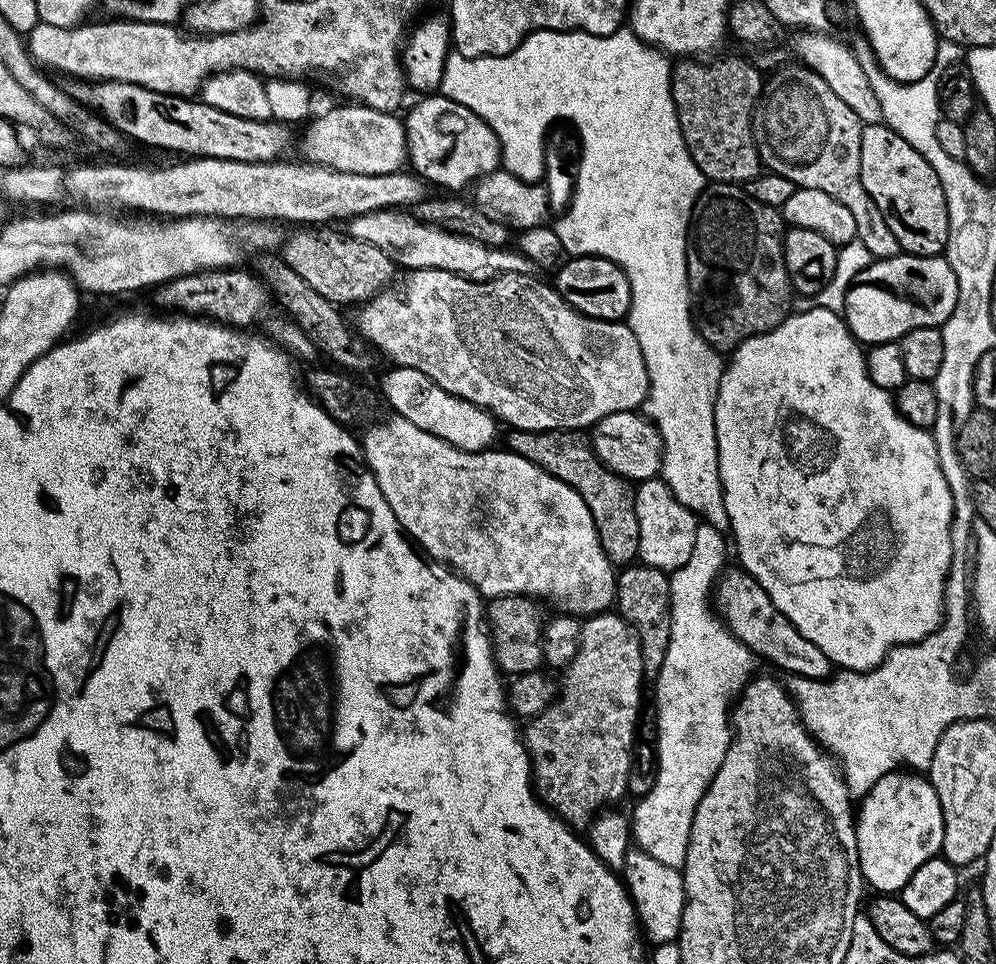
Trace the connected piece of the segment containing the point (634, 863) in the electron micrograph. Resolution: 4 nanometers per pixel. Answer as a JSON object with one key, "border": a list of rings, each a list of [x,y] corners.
{"border":[[[633,846],[628,849],[624,859],[622,879],[632,897],[632,907],[636,910],[643,935],[649,941],[652,939],[653,945],[677,943],[682,926],[682,910],[686,902],[683,871],[666,866],[663,862],[650,858],[650,854],[646,854],[641,848]]]}

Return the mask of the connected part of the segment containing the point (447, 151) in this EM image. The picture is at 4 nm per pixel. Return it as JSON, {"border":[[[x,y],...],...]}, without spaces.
{"border":[[[428,94],[413,106],[408,112],[408,117],[403,117],[405,128],[405,141],[408,144],[408,157],[410,168],[421,181],[438,184],[448,190],[467,189],[469,185],[480,179],[481,176],[489,176],[491,172],[501,167],[500,143],[494,130],[474,110],[454,102],[449,96],[443,94]]]}

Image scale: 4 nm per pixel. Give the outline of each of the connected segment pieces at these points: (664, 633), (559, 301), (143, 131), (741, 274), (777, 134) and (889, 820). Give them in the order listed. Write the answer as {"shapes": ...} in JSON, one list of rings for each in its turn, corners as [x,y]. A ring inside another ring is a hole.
{"shapes":[[[[631,564],[623,567],[617,573],[614,604],[617,613],[631,625],[639,636],[645,679],[654,680],[660,675],[660,670],[665,664],[672,629],[669,575],[648,565]]],[[[414,268],[403,273],[400,281],[389,283],[368,297],[355,309],[355,331],[364,340],[373,344],[375,351],[381,357],[392,360],[393,365],[401,368],[413,368],[422,370],[426,378],[438,382],[442,390],[462,398],[466,402],[476,405],[477,408],[485,408],[496,417],[497,421],[504,420],[512,430],[522,432],[545,432],[546,430],[588,430],[606,414],[618,414],[639,409],[648,396],[648,371],[646,370],[642,350],[638,346],[638,340],[628,329],[627,323],[619,320],[599,320],[590,318],[578,310],[574,310],[565,300],[559,296],[551,283],[543,284],[535,280],[528,272],[503,272],[501,276],[495,276],[492,280],[468,280],[459,276],[457,272],[450,270],[434,270],[433,268]]],[[[74,80],[69,83],[68,91],[77,103],[98,111],[102,118],[134,142],[180,152],[179,155],[188,158],[214,157],[216,160],[273,163],[290,144],[289,129],[279,121],[238,118],[203,100],[162,94],[136,83]]],[[[709,183],[696,199],[688,222],[688,291],[696,330],[711,348],[731,353],[751,336],[774,330],[790,315],[794,289],[784,262],[785,231],[779,211],[754,202],[741,185]]],[[[792,62],[783,70],[777,71],[764,85],[764,91],[752,110],[752,141],[760,155],[761,165],[774,174],[782,174],[782,178],[790,178],[797,188],[806,190],[822,190],[830,194],[830,198],[838,198],[850,215],[854,217],[856,239],[870,250],[876,260],[885,260],[891,256],[901,255],[902,249],[898,238],[886,226],[886,218],[882,218],[882,210],[874,206],[874,198],[866,194],[866,186],[862,186],[860,163],[862,162],[862,122],[830,86],[826,86],[826,78],[822,78],[812,68],[806,68]]],[[[897,770],[878,778],[859,801],[854,821],[854,860],[859,875],[870,878],[870,882],[872,878],[902,878],[900,887],[892,886],[892,894],[899,893],[900,888],[906,886],[910,874],[914,874],[922,862],[941,855],[944,846],[942,808],[932,783],[915,771]]]]}

